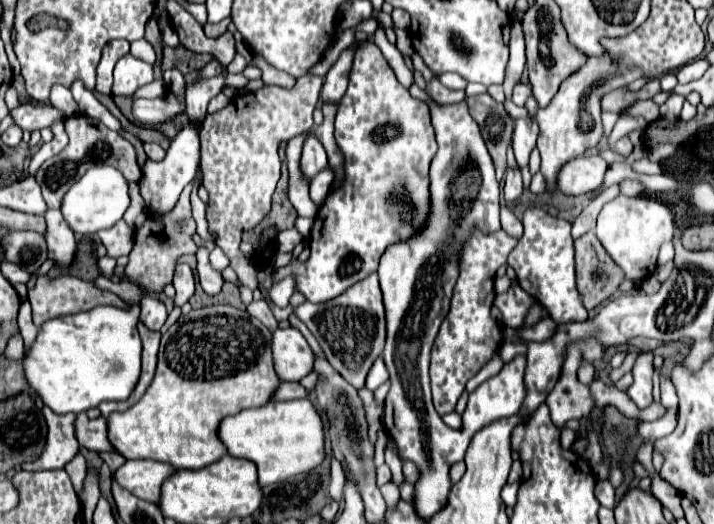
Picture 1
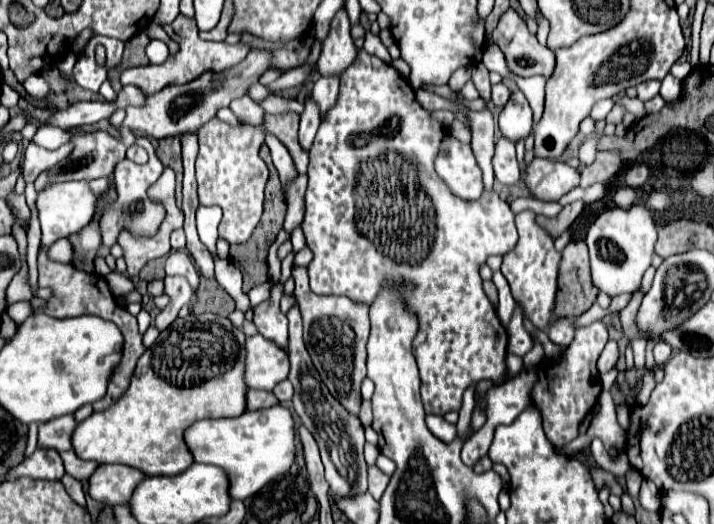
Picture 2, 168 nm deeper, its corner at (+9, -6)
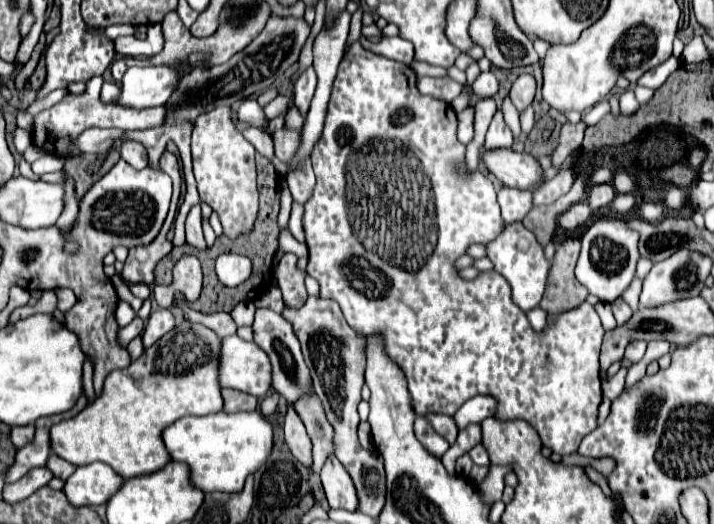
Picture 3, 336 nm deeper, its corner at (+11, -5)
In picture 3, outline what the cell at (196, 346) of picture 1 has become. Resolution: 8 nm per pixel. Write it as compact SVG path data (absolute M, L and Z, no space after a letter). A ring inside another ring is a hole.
M184 319L160 341L148 347L136 361L132 361L130 367L112 371L112 375L108 375L108 379L104 381L102 397L86 405L76 417L56 423L50 431L52 451L78 467L90 465L94 461L108 463L124 479L160 471L172 461L162 441L164 427L182 419L184 415L210 415L224 409L222 387L218 381L220 351L222 351L222 337L216 331L204 327L202 323L192 323Z

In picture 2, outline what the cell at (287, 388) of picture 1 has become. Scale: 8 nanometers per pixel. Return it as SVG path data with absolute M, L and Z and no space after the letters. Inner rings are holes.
M248 390L246 394L246 410L260 410L260 408L270 408L278 404L276 396L272 392L262 392L262 390Z

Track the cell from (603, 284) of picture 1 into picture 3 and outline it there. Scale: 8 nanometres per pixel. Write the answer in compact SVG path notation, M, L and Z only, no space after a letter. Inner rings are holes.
M566 239L558 245L552 259L546 293L540 307L550 315L566 313L582 305L588 297L588 289L578 283L574 269L580 255L580 239Z

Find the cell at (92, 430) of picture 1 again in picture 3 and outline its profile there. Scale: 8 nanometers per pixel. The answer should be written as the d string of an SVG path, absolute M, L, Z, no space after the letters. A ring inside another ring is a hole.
M24 425L24 427L12 427L12 443L16 443L18 449L26 447L34 439L34 425Z

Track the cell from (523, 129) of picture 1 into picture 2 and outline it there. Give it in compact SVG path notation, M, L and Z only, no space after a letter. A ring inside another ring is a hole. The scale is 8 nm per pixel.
M516 90L508 104L502 108L498 116L498 126L506 138L516 142L518 138L526 138L532 128L532 108L526 100L526 96Z

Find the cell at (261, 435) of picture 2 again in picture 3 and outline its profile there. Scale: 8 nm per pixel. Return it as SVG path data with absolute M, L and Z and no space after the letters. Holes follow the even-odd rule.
M256 409L244 413L214 413L204 417L184 417L164 429L162 435L174 461L190 465L190 479L206 493L240 493L248 475L254 475L272 455L274 425Z

